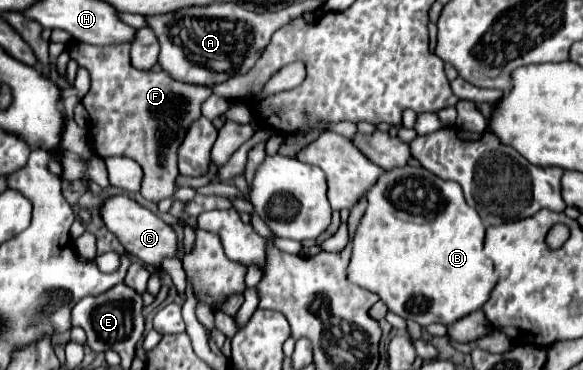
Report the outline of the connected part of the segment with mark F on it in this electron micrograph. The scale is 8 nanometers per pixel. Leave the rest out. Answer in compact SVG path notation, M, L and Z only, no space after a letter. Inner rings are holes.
M71 44L71 58L85 66L91 76L91 90L83 104L89 112L89 134L99 156L127 156L143 168L141 194L159 202L175 194L179 146L189 126L201 118L201 104L211 96L209 86L185 84L171 78L165 70L141 72L133 68L129 46L93 48L91 44Z

